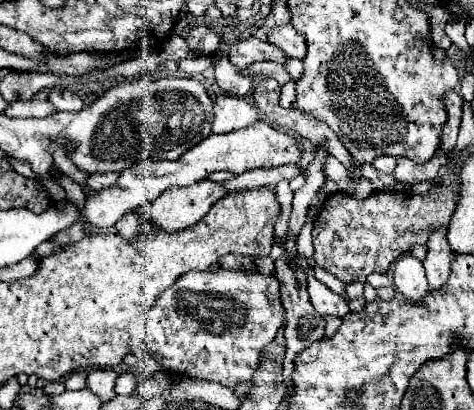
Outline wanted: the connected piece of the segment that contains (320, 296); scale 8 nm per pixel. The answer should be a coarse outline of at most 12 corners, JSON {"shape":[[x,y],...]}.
{"shape":[[307,276],[313,308],[321,316],[345,316],[347,300]]}

